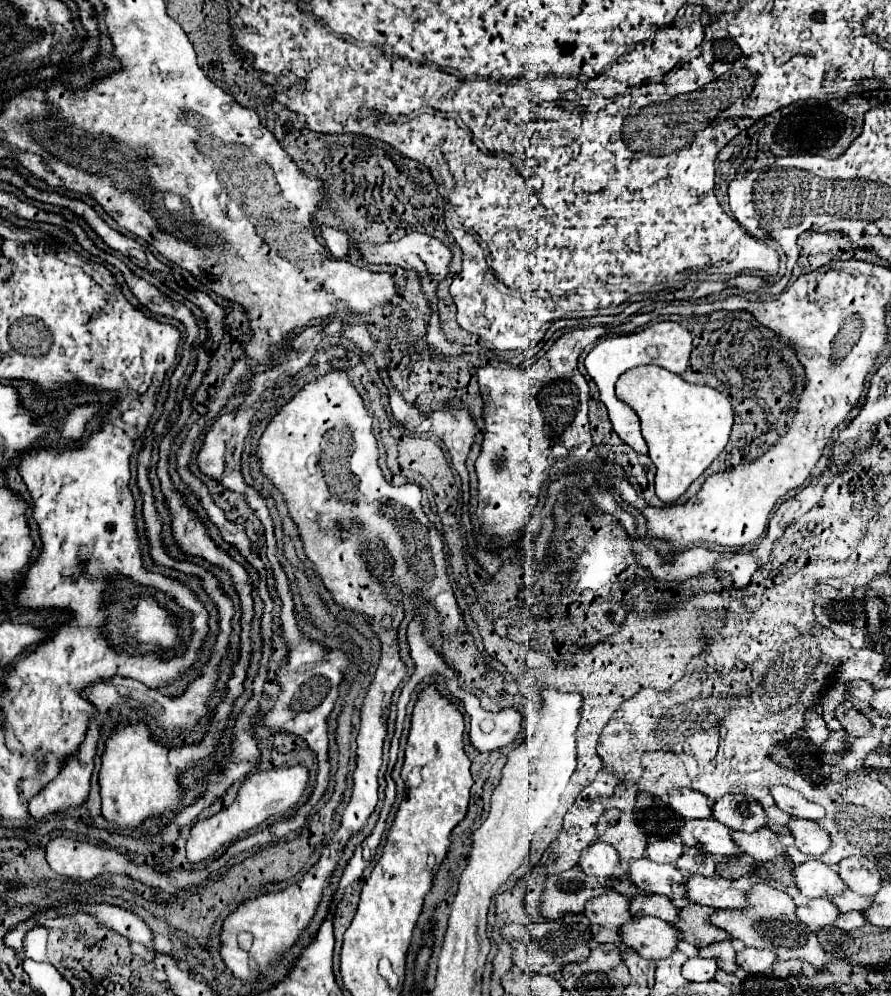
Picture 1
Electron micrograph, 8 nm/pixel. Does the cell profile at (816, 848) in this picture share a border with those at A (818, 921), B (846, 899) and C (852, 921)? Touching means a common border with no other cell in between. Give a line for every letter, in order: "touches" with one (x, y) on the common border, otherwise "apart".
A: apart
B: apart
C: apart

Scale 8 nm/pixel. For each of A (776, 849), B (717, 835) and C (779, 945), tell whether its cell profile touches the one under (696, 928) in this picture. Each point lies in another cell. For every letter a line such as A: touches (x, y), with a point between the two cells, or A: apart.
A: apart
B: apart
C: touches (718, 926)

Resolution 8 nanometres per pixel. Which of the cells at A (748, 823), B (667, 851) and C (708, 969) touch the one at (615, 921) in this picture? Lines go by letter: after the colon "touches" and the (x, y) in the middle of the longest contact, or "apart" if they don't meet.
A: apart
B: apart
C: apart

